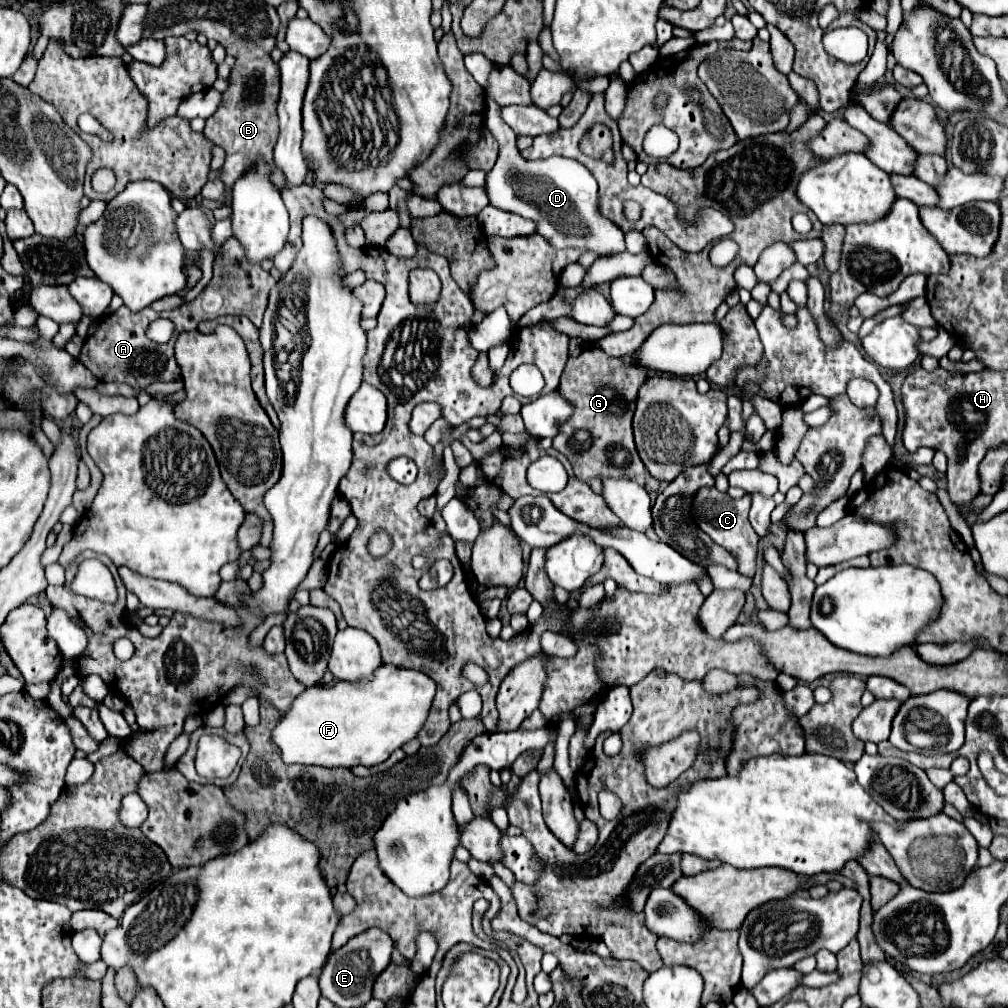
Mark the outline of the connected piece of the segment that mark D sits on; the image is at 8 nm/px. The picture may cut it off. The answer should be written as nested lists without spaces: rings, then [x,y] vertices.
[[[490,97],[486,99],[486,129],[496,137],[500,147],[498,161],[486,175],[486,193],[492,207],[532,219],[536,233],[556,249],[584,249],[598,257],[626,250],[625,235],[620,227],[600,213],[598,183],[582,163],[566,157],[548,157],[542,161],[524,159],[514,143],[516,133],[504,123],[500,105]]]

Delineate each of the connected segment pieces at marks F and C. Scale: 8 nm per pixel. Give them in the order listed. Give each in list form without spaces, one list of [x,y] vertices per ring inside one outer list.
[[[380,665],[368,683],[336,681],[332,687],[306,689],[282,715],[272,741],[282,751],[284,763],[356,767],[378,765],[396,749],[414,739],[428,719],[436,683],[414,669]]]
[[[714,487],[708,489],[698,489],[692,501],[692,515],[696,525],[710,535],[710,539],[718,545],[722,545],[726,551],[732,553],[732,557],[738,561],[738,573],[754,577],[756,573],[756,553],[758,553],[758,533],[752,529],[748,521],[748,511],[750,511],[752,497],[746,493],[742,499],[732,499],[728,493],[720,493]]]

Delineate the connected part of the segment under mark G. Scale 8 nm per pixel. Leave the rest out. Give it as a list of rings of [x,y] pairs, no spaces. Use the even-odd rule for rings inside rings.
[[[594,347],[582,351],[576,359],[566,363],[560,379],[560,393],[574,405],[574,415],[570,421],[566,421],[560,427],[560,433],[552,439],[552,447],[562,455],[566,455],[578,479],[586,481],[590,477],[608,477],[608,475],[626,477],[626,479],[634,479],[638,475],[648,477],[646,467],[636,453],[632,437],[632,415],[636,409],[636,393],[644,381],[646,381],[646,369],[634,365],[632,357],[616,359]]]

